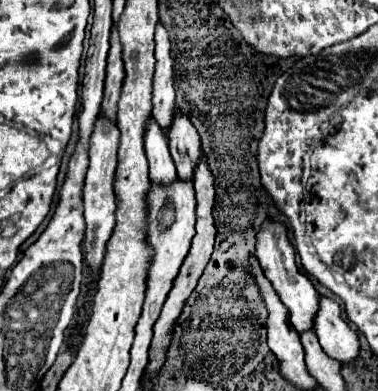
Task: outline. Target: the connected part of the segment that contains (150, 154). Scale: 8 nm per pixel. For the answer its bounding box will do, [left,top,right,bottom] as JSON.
[145,117,177,183]

